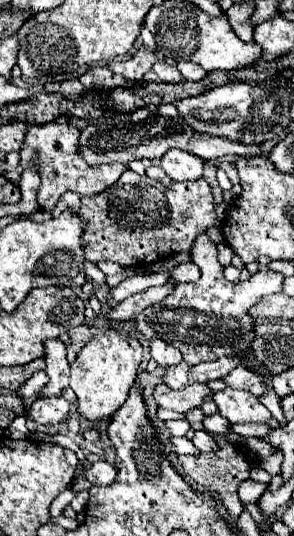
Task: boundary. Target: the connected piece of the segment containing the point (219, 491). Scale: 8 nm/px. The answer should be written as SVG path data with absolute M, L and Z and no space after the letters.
M213 433L212 437L216 437L216 442L219 446L222 446L218 452L210 452L210 454L198 454L198 456L180 456L180 464L186 472L188 478L192 478L196 484L204 486L206 492L210 494L216 494L220 496L220 502L228 508L228 514L232 518L238 518L242 514L242 502L238 498L238 486L242 480L246 480L250 476L250 460L246 458L244 450L236 450L232 444L228 444L224 435L219 433Z

